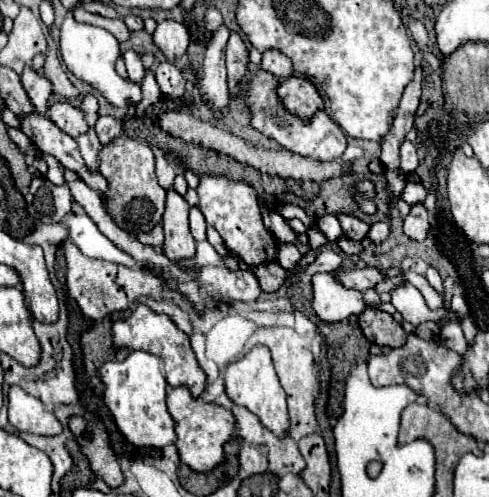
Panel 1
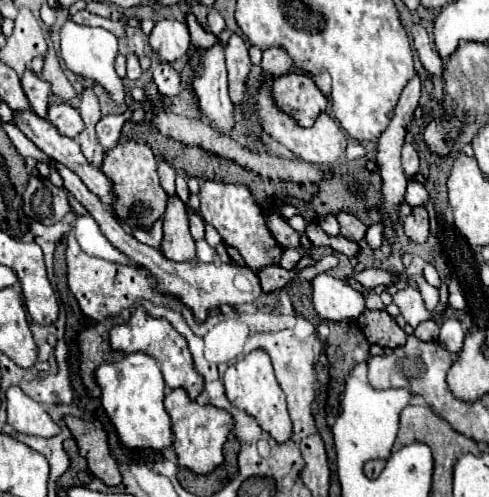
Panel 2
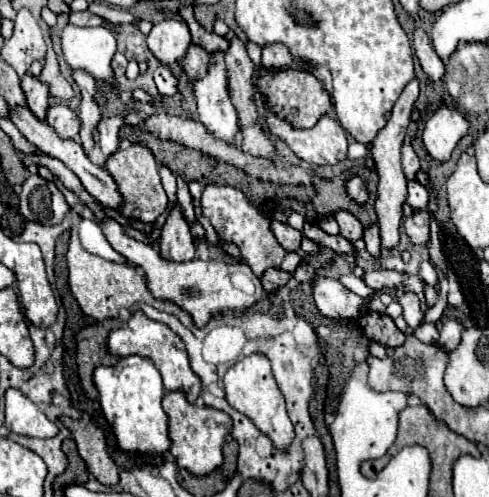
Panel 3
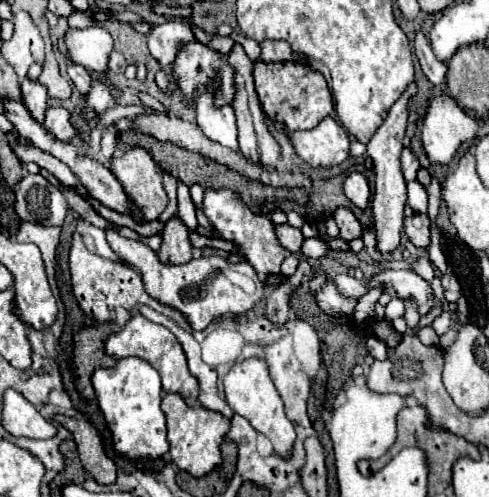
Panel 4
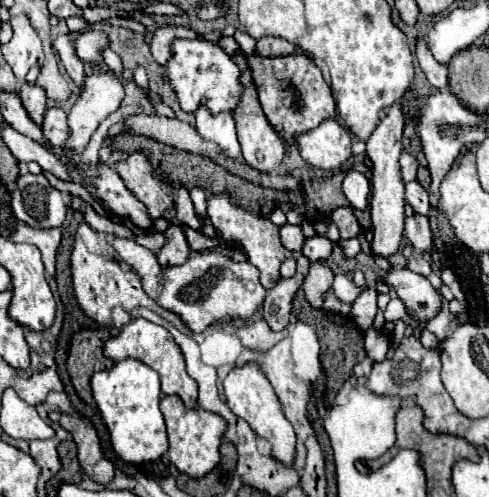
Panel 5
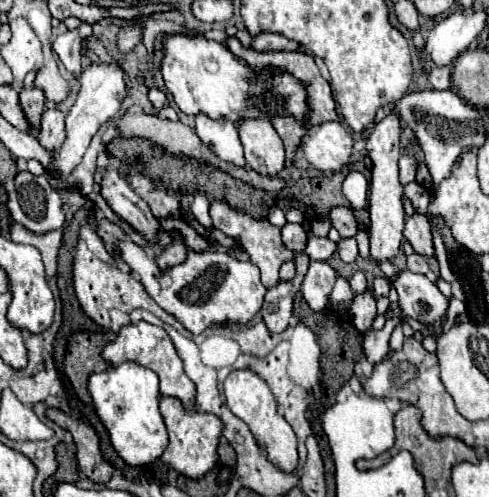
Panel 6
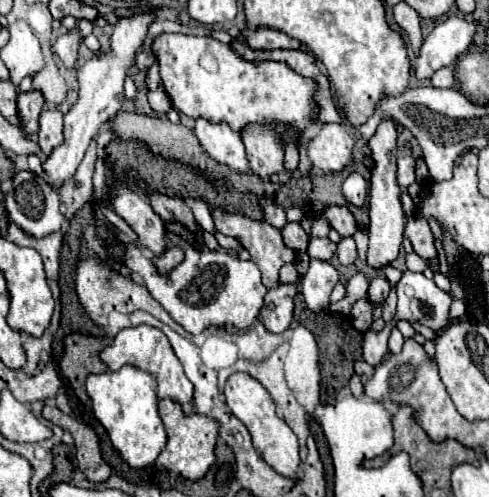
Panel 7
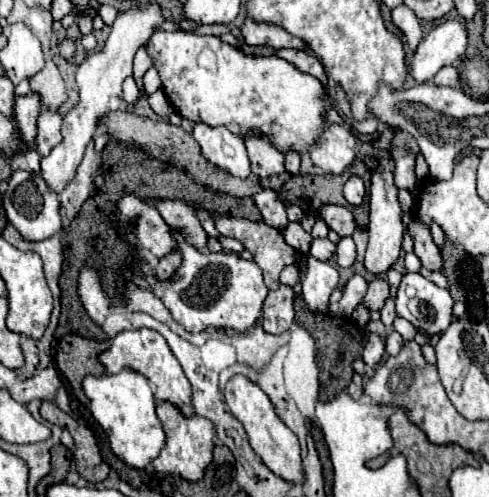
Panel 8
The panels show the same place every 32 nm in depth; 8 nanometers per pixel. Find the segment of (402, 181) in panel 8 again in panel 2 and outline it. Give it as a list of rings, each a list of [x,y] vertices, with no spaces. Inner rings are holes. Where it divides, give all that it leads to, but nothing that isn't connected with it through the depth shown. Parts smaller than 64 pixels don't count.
[[[404,144],[404,148],[402,148],[402,166],[404,166],[406,178],[414,178],[414,174],[420,168],[418,154],[416,154],[416,150],[414,150],[412,144]]]

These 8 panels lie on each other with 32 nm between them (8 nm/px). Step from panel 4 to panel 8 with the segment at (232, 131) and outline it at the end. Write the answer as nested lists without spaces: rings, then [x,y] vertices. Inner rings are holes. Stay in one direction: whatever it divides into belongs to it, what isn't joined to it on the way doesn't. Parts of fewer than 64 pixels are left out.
[[[198,122],[194,126],[192,136],[198,142],[202,156],[210,164],[216,164],[216,168],[224,168],[224,172],[228,172],[230,176],[240,176],[240,178],[252,176],[244,140],[234,136],[228,128],[224,126],[210,128]]]

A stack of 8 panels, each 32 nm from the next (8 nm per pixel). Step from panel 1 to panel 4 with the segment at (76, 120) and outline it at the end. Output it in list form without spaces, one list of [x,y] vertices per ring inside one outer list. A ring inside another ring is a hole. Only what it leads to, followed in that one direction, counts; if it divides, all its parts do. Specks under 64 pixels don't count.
[[[48,108],[44,128],[48,128],[56,140],[72,140],[76,134],[70,124],[70,112],[66,108]]]

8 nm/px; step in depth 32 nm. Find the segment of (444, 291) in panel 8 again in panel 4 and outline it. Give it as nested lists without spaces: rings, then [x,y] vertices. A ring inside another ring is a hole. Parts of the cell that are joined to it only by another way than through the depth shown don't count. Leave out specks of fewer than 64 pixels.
[[[384,270],[374,276],[374,284],[378,288],[384,288],[384,286],[394,288],[398,298],[412,300],[420,316],[426,316],[438,304],[438,298],[434,296],[430,282],[426,282],[412,270]]]

